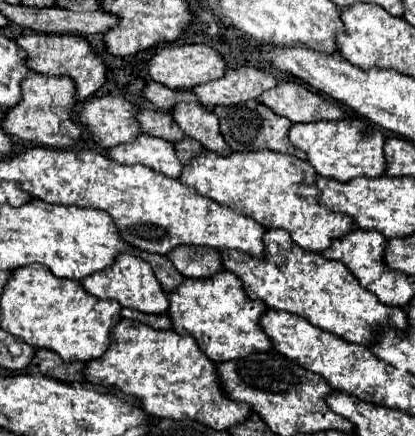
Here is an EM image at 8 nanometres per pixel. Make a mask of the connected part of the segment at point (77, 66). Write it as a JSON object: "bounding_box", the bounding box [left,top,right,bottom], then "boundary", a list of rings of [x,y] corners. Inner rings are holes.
{"bounding_box":[16,34,106,102],"boundary":[[[30,34],[16,40],[22,50],[28,52],[28,68],[38,74],[48,76],[70,76],[76,82],[76,100],[84,102],[92,94],[100,90],[100,86],[106,82],[106,64],[96,54],[96,50],[84,40],[82,36],[72,34]]]}

